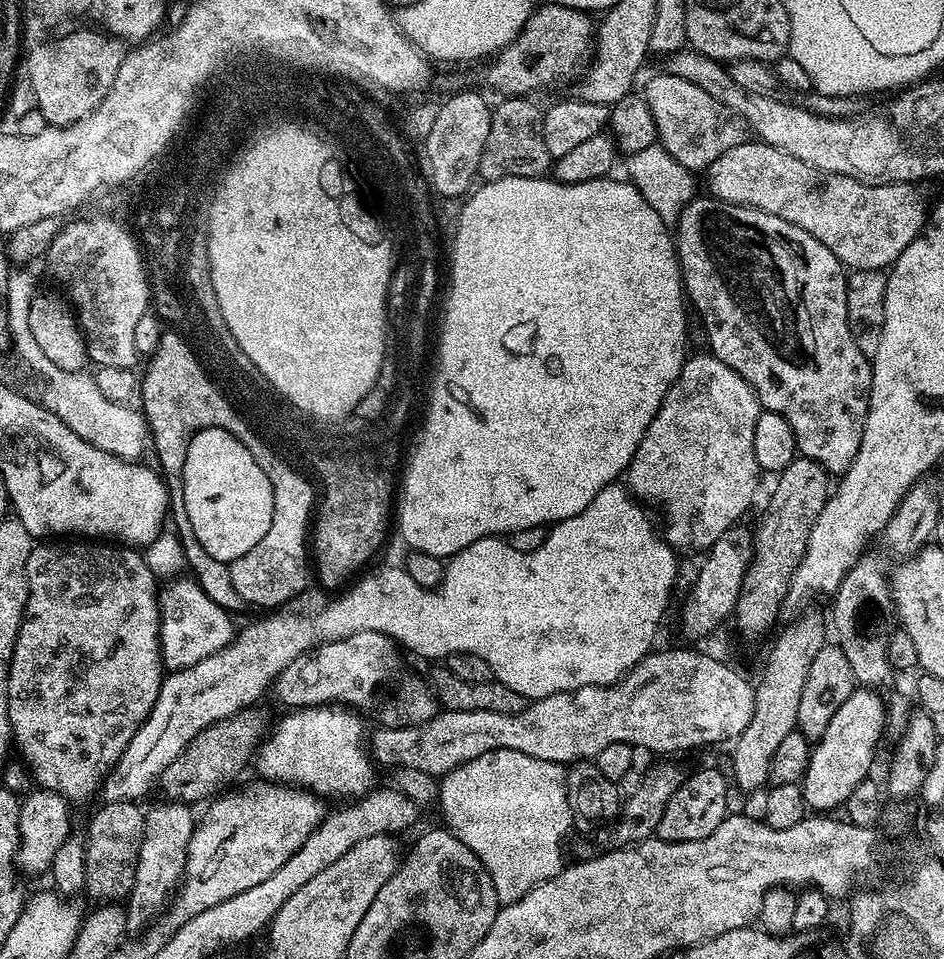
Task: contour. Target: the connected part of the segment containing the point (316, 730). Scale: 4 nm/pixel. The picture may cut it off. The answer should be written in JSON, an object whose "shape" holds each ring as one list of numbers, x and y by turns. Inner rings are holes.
{"shape":[[317,706,311,708,298,708,289,711,276,724,276,729,269,731,264,736,262,743,256,749,254,768,261,772,265,781,273,784,287,784,293,788,307,790,314,796,329,798,328,796,350,796,346,798,363,798,373,791,377,783,376,772,372,769,373,757,366,747,366,732,364,736,364,724,360,721,361,713,347,706],[312,716,312,744,320,748,317,752,304,752,300,743,304,740,304,728,300,723]]}

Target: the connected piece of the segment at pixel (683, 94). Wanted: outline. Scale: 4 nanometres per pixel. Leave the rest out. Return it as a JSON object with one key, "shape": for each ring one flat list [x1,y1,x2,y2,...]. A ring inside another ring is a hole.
{"shape":[[667,74,652,76,642,95,650,106,650,114,654,114,657,141,684,168,706,170,718,154,726,154,730,146,738,146,745,139,745,125,733,112,722,106,722,102,714,102,694,82,686,82,686,78]]}

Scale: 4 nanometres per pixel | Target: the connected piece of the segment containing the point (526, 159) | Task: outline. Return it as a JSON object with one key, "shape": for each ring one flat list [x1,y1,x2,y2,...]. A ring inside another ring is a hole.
{"shape":[[510,96,501,99,500,105,492,108,490,118,490,134,486,134,486,146,482,146,482,158,480,159,480,170,478,173,481,181,501,180,502,178,540,178,549,171,553,163,550,150,546,150,546,138,542,138,542,122,544,113,541,105,535,104,535,99,522,96]]}

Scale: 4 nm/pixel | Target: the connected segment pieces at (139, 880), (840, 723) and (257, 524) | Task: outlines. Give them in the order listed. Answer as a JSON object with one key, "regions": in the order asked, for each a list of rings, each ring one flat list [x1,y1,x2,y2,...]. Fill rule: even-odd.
{"regions":[[[159,802,144,812,142,850,138,850,138,870,134,870,134,886,126,897,128,931,140,934,165,911,184,878,188,843,194,827,193,809,186,804]],[[860,686,852,691,850,698,834,710,826,734,815,741,812,757,802,781,805,805,813,813,828,814,832,808,843,809,848,803,851,792,858,782,869,779,872,763,876,760,876,747,880,744,880,735,886,729,886,703,879,691,868,686]],[[204,432,204,436,196,436,196,444,192,444,192,452,188,452,188,515,191,525,194,528,195,537,202,546,202,550,206,550,206,554,210,554,210,558,218,558,226,565,232,563,233,560,242,558,242,554,250,554,250,550,254,550,254,546,258,546,258,542,262,542,262,537,266,535,268,523,272,517,272,503,274,502,274,490,267,486,256,488,256,483,261,483,264,471,260,465,258,456,252,452,243,452,240,444,236,444,236,440,232,440,232,436,224,436,224,432]]]}

